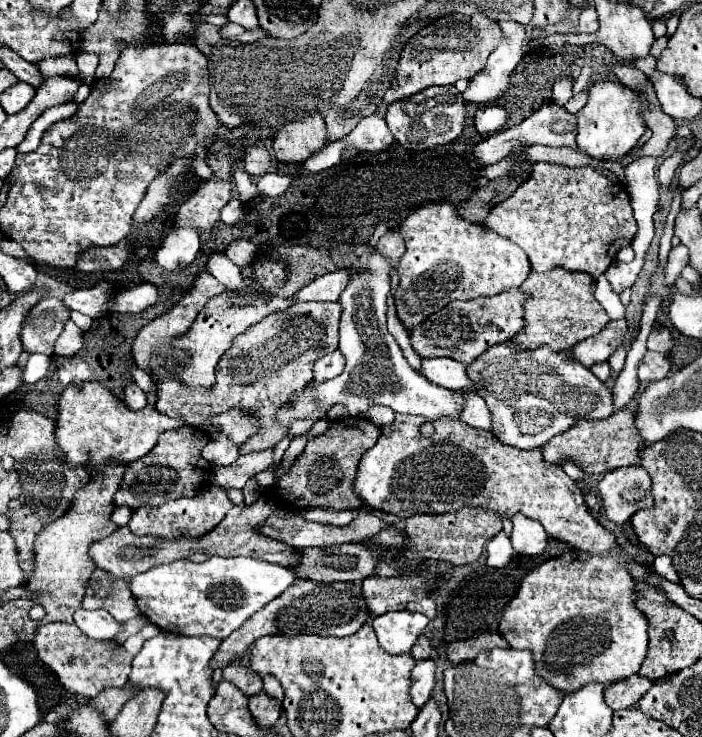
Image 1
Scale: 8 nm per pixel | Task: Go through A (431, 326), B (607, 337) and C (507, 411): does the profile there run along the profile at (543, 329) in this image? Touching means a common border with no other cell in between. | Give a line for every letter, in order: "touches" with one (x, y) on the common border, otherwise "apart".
A: touches (523, 311)
B: touches (591, 336)
C: touches (537, 346)

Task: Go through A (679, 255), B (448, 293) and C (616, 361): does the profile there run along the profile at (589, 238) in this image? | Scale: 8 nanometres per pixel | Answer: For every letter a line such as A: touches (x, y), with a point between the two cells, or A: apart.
A: apart
B: touches (512, 242)
C: apart

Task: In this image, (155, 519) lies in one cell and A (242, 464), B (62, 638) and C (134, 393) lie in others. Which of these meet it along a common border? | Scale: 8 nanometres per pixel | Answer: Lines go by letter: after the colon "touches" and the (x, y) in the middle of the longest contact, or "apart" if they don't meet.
A: touches (218, 486)
B: apart
C: apart

